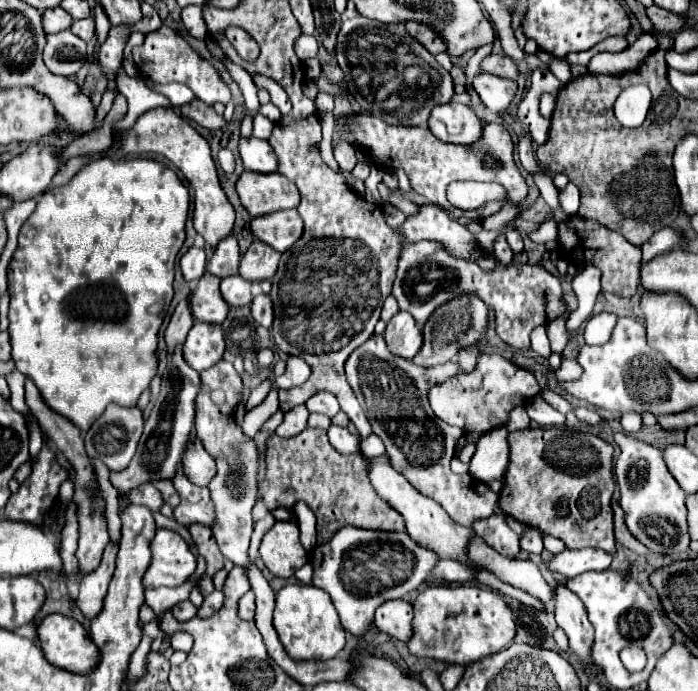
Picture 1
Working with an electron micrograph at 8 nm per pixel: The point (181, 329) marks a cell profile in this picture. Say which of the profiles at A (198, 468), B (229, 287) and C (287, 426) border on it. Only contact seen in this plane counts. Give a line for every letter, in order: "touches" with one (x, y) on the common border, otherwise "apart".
A: apart
B: apart
C: apart

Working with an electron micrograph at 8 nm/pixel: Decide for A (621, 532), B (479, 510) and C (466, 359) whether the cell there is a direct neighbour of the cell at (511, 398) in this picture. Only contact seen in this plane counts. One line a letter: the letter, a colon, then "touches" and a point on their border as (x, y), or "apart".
A: apart
B: touches (431, 408)
C: touches (475, 368)

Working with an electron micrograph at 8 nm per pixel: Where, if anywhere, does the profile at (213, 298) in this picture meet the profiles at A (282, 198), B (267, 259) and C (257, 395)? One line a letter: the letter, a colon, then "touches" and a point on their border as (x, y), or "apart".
A: apart
B: apart
C: apart

